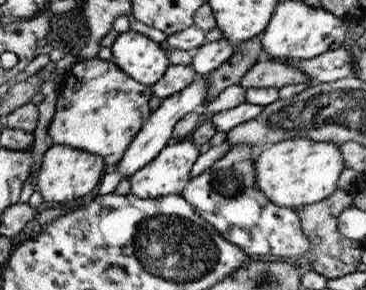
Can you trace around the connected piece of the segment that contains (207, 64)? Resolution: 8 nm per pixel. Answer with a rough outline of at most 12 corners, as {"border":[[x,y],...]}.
{"border":[[223,37],[197,48],[190,64],[208,75],[231,59],[235,44]]}

